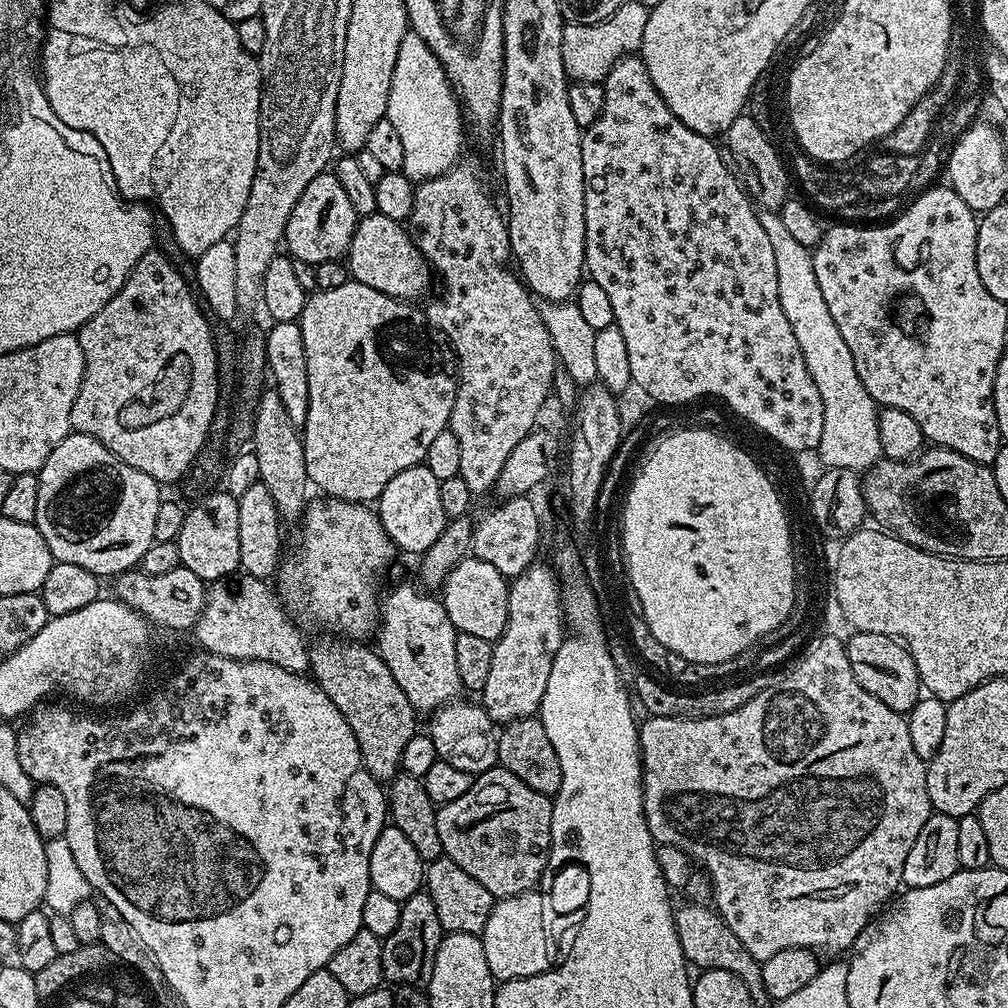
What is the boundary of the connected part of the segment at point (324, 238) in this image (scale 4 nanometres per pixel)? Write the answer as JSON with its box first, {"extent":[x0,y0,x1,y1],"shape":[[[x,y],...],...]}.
{"extent":[283,170,357,266],"shape":[[[326,170],[314,178],[306,190],[302,190],[302,198],[298,198],[288,219],[283,243],[293,260],[301,260],[313,266],[331,260],[344,260],[354,238],[357,219],[354,206],[350,206],[350,198],[346,198],[346,190],[342,190],[338,178]]]}

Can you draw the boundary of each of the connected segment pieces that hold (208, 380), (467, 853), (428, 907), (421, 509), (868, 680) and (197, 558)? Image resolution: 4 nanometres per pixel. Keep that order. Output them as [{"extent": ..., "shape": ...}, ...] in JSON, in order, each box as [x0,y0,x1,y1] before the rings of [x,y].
[{"extent":[70,250,222,486],"shape":[[[159,250],[147,252],[142,254],[142,258],[138,258],[134,270],[130,270],[122,290],[118,290],[118,294],[114,294],[114,298],[110,298],[110,302],[106,302],[106,306],[102,306],[102,310],[98,310],[98,314],[94,314],[94,318],[90,318],[78,329],[78,339],[84,355],[84,373],[82,374],[82,386],[78,390],[78,398],[74,398],[74,410],[70,414],[72,431],[81,432],[102,442],[102,446],[106,446],[106,450],[110,450],[110,454],[114,454],[122,462],[126,462],[126,466],[134,466],[134,470],[142,470],[142,474],[150,474],[150,478],[154,478],[161,486],[172,484],[175,480],[176,483],[183,481],[184,477],[188,475],[188,469],[196,461],[198,450],[202,450],[202,446],[206,442],[216,407],[222,398],[220,368],[216,365],[216,344],[212,341],[212,328],[208,325],[209,317],[206,315],[205,309],[198,303],[190,284],[189,288],[187,282],[184,281],[183,274]]]},{"extent":[436,766,552,898],"shape":[[[497,766],[479,773],[473,779],[470,790],[462,794],[462,798],[454,798],[454,802],[437,807],[436,821],[444,855],[458,866],[462,866],[462,870],[466,870],[466,874],[470,874],[474,882],[482,882],[482,886],[490,890],[492,897],[503,898],[531,892],[539,885],[540,875],[543,874],[548,861],[548,848],[552,844],[552,800],[538,790],[530,790],[530,786],[526,786],[522,778],[510,774],[510,770]]]},{"extent":[382,891,441,986],"shape":[[[418,891],[410,898],[403,900],[398,926],[394,926],[394,934],[383,937],[382,940],[384,980],[389,985],[396,984],[395,986],[427,985],[434,970],[434,954],[440,945],[441,935],[438,910],[434,910],[434,902],[428,891]]]},{"extent":[374,463,449,553],"shape":[[[425,463],[410,466],[410,470],[402,470],[402,474],[394,474],[394,478],[386,482],[374,508],[386,534],[399,551],[401,548],[404,552],[424,553],[447,527],[449,519],[446,510],[442,510],[440,482]]]},{"extent":[844,631,922,714],"shape":[[[853,631],[851,635],[847,637],[844,649],[850,658],[850,670],[854,670],[854,678],[862,682],[862,690],[870,690],[870,694],[886,702],[890,710],[907,714],[922,699],[918,666],[914,666],[914,658],[907,647],[895,636],[886,634]]]},{"extent":[176,490,240,582],"shape":[[[217,490],[199,497],[193,508],[184,513],[182,530],[176,535],[180,563],[186,570],[194,570],[206,582],[220,582],[240,568],[238,554],[238,499],[228,492]]]}]

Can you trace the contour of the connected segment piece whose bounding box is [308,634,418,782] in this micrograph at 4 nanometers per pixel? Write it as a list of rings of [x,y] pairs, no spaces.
[[[336,634],[321,637],[321,640],[311,641],[308,649],[311,679],[320,685],[330,702],[338,706],[342,718],[346,718],[369,774],[381,782],[391,782],[401,771],[402,750],[406,742],[417,735],[418,713],[410,698],[402,694],[402,686],[394,682],[390,666],[382,662],[375,647]]]

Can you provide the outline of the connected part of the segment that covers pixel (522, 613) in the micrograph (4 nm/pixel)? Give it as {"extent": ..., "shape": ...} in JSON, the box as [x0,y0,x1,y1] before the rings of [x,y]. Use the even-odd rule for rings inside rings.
{"extent":[482,562,566,725],"shape":[[[542,562],[529,565],[522,574],[518,574],[508,585],[508,605],[506,606],[506,627],[492,646],[490,674],[482,693],[482,707],[488,711],[488,717],[497,725],[509,724],[511,720],[521,720],[527,716],[536,716],[540,711],[542,694],[546,694],[546,682],[550,682],[550,666],[554,654],[558,654],[560,643],[566,635],[566,617],[560,602],[560,588],[553,569]]]}

